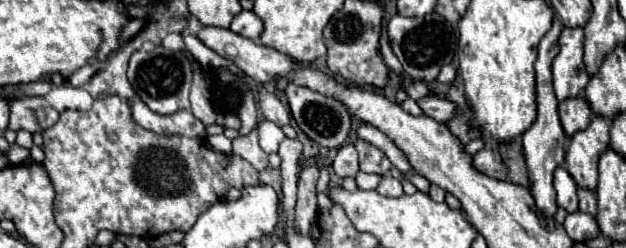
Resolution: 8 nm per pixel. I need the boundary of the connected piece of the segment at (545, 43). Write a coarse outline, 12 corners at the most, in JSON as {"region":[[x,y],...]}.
{"region":[[562,24],[538,46],[534,124],[522,134],[528,188],[546,218],[558,210],[554,168],[566,134],[552,90]]}

